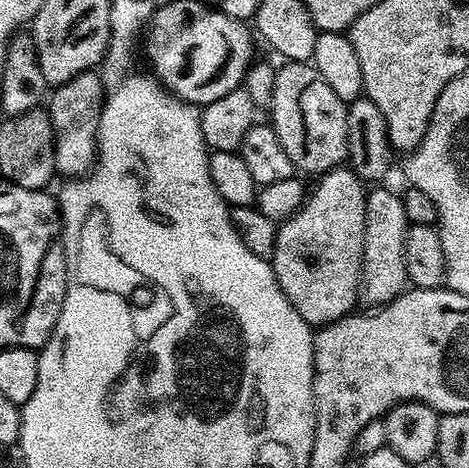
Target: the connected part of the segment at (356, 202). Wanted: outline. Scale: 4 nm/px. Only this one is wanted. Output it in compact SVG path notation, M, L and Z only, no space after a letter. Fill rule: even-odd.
M341 165L334 171L326 171L315 180L316 188L307 192L300 210L276 228L276 244L270 262L282 293L302 313L302 317L313 329L353 314L360 298L360 270L362 249L366 233L365 184L347 166Z

